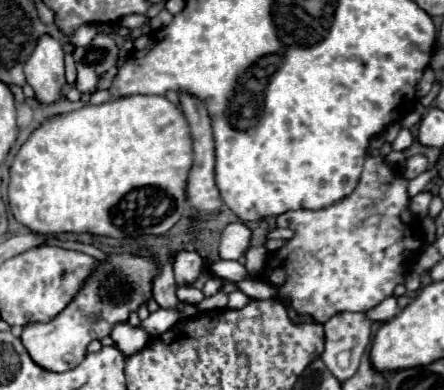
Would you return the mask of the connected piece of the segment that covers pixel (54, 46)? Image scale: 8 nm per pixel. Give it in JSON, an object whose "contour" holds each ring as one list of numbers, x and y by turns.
{"contour":[[44,35,24,65,24,73,38,103,50,105,62,99,62,87,66,83,62,43,50,35]]}

